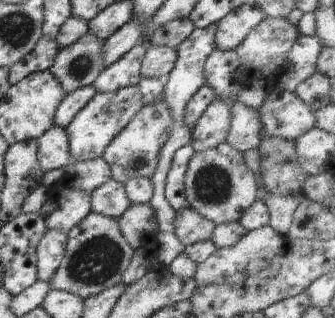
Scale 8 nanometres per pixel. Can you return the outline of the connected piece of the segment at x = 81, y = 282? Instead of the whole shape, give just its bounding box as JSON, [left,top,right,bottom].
[49,210,134,300]

